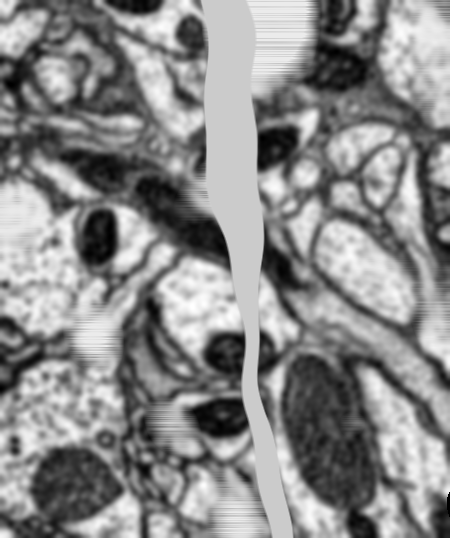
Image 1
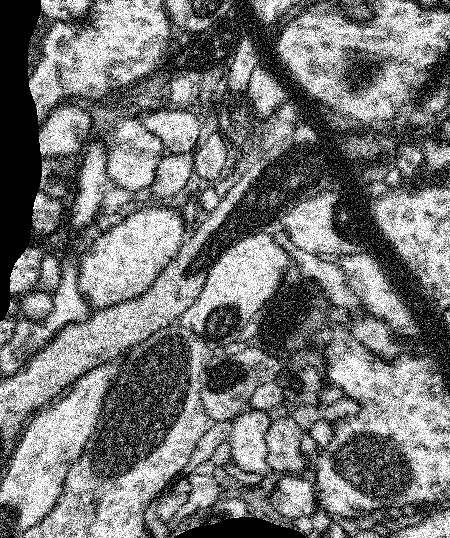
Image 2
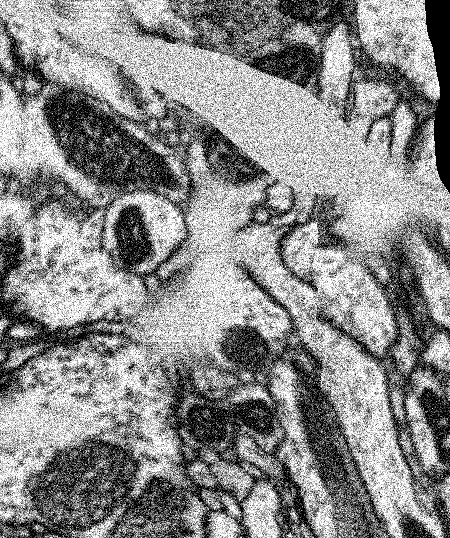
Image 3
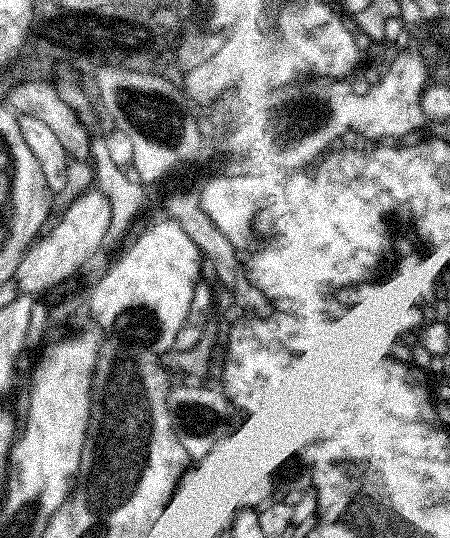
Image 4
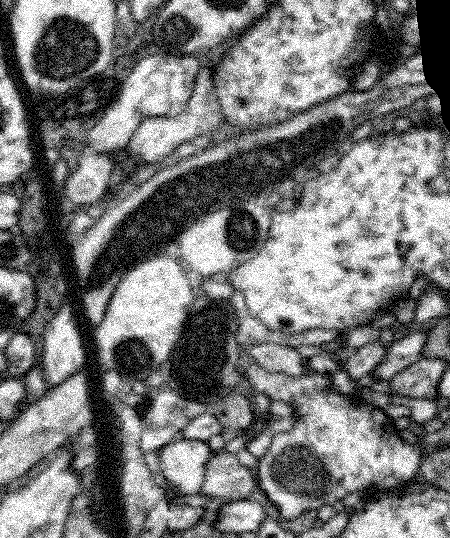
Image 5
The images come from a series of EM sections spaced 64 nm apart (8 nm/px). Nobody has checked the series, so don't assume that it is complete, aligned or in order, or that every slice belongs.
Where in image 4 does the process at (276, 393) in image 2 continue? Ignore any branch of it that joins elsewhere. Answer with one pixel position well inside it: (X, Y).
(260, 487)

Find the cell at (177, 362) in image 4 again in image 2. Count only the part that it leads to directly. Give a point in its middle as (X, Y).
(294, 310)

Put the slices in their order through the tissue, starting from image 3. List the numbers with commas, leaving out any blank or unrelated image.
3, 4, 1, 2, 5

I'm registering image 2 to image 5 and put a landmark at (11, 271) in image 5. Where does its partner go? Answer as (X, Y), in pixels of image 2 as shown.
(51, 200)

